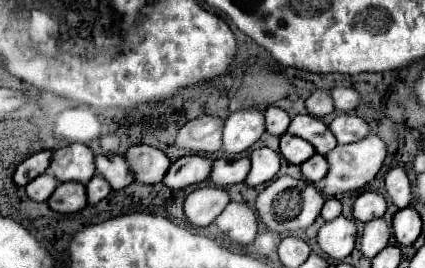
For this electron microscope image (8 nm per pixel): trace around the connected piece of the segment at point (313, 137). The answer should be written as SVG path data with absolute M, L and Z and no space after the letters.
M295 115L289 123L287 133L309 141L319 155L327 155L337 145L329 127L311 115Z

